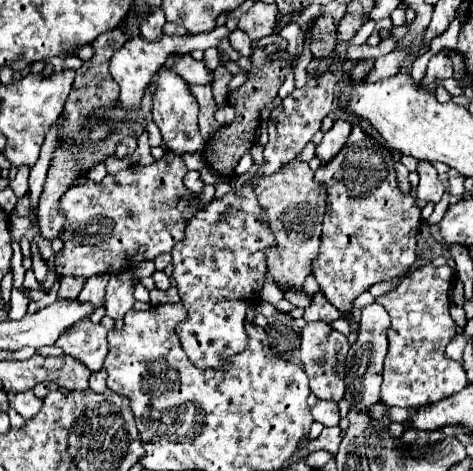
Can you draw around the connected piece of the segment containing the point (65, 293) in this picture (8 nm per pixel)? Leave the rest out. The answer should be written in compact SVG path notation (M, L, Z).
M62 276L59 297L69 297L69 299L75 299L75 297L79 295L79 291L83 289L85 281L87 281L85 277Z

